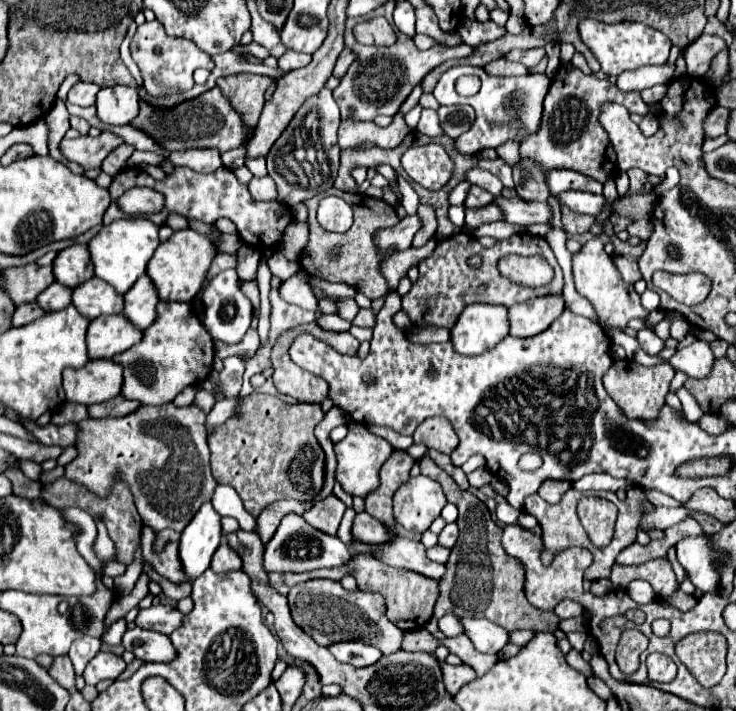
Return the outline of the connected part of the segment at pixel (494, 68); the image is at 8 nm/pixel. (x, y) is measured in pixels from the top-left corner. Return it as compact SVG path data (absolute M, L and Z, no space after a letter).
M504 58L490 62L488 66L484 66L484 70L494 76L524 76L524 74L528 74L528 68L524 64L510 62Z

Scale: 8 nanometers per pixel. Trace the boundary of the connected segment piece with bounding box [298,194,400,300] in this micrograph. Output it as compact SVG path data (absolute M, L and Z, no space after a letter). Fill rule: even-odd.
M344 194L344 200L352 204L352 210L354 210L354 224L348 232L344 234L332 234L328 230L324 230L316 218L317 204L314 202L320 202L322 196L314 196L310 198L306 204L308 204L308 210L310 210L310 216L308 216L308 224L310 224L310 240L308 244L304 246L298 262L300 266L314 278L322 278L326 282L344 282L356 290L360 290L364 296L368 296L370 300L376 300L380 296L386 296L388 294L388 284L386 284L386 278L382 276L380 272L380 264L382 260L389 257L392 252L380 253L376 250L376 244L374 244L374 234L376 230L384 230L384 228L392 228L400 222L396 210L388 204L384 204L382 200L374 200L374 198L368 198L364 194ZM338 246L340 248L340 258L338 260L332 260L328 258L328 250Z

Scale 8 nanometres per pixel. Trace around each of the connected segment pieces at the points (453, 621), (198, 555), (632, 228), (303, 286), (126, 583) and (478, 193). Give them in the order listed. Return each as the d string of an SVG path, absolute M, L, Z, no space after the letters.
M452 614L442 616L442 618L438 620L438 628L444 632L444 636L458 636L458 634L464 632L464 628L462 628L460 622L458 622L458 618L452 616Z
M206 502L182 532L180 558L190 580L204 574L210 566L212 554L216 552L222 536L220 518L222 516L212 508L212 502Z
M634 220L628 224L628 234L638 236L640 240L648 240L652 236L652 224L650 220Z
M300 270L296 276L292 276L286 282L282 282L279 292L282 292L286 302L298 304L298 306L302 306L304 310L310 310L310 312L318 312L320 310L318 300L314 296L314 292L310 290L310 286L304 282L304 278L306 278L306 272Z
M138 548L132 564L128 566L128 570L122 576L116 576L114 578L114 588L116 588L116 592L120 596L126 596L126 594L130 594L134 590L134 584L136 584L138 576L142 574L142 564L144 564L144 558L142 558L142 552Z
M472 186L472 188L470 188L470 194L468 194L466 202L464 202L464 206L466 206L466 208L482 208L482 206L492 204L494 200L496 200L496 198L494 198L490 192L484 192L482 188Z

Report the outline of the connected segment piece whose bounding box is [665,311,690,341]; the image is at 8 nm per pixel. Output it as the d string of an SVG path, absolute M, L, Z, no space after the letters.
M678 311L665 312L665 314L667 314L667 313L668 314L676 314L673 324L670 328L671 337L678 341L683 340L685 338L686 334L688 334L688 332L689 332L690 323Z

